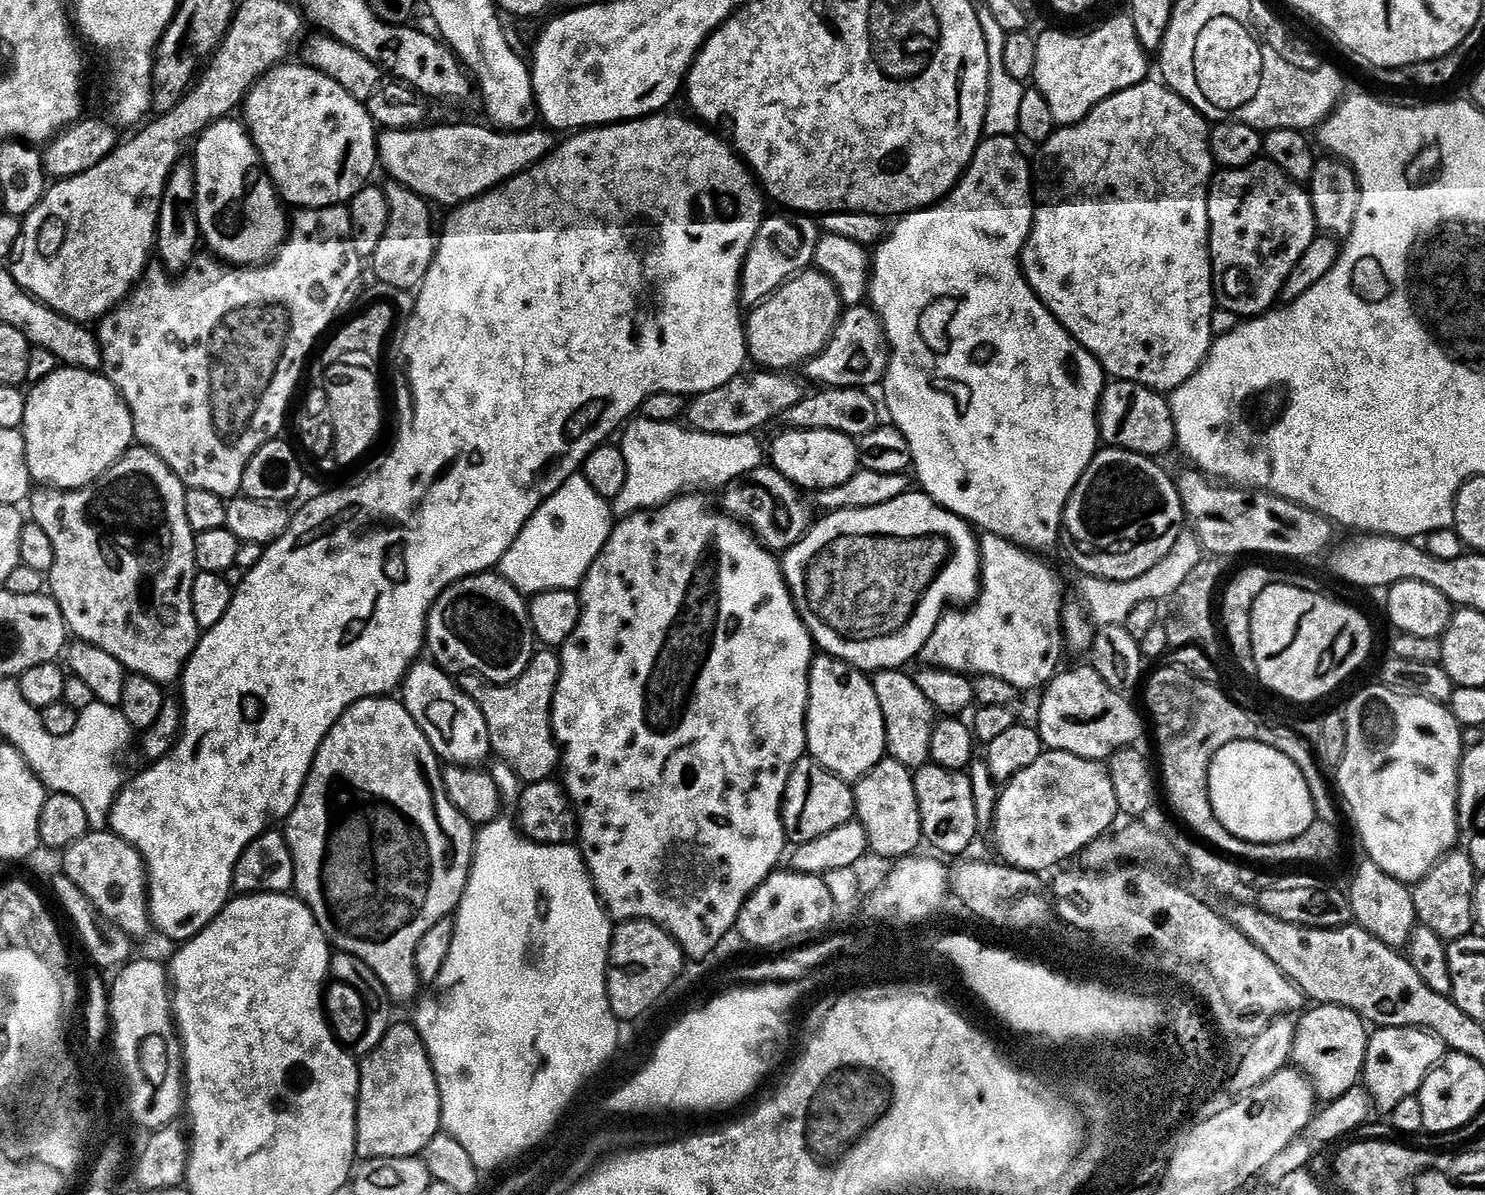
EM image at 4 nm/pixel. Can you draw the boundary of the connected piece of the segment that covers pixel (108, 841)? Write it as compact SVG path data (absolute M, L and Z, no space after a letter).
M92 830L78 842L63 849L62 856L64 856L63 875L68 876L70 881L85 892L90 902L110 922L120 927L131 938L138 938L153 931L152 916L148 912L148 868L138 850L130 846L130 842L126 842L111 830Z

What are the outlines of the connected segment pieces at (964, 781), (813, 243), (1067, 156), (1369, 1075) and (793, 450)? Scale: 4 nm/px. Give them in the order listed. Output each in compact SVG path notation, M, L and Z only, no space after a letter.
M929 762L919 769L916 794L922 814L924 840L932 843L941 857L963 857L965 855L963 852L975 842L980 832L969 773L967 771L951 772L945 768L939 768L934 762Z
M780 214L784 216L765 215L760 223L758 234L750 246L750 250L744 259L744 265L740 271L740 298L739 301L745 309L751 310L756 305L767 300L769 296L784 285L787 280L793 280L802 272L807 272L813 267L816 258L816 247L822 235L822 229L815 224L813 217L808 214Z
M1149 78L1126 90L1106 98L1082 122L1057 127L1046 143L1039 145L1040 161L1034 164L1034 207L1032 229L1024 249L1020 252L1019 266L1024 267L1023 278L1038 299L1052 312L1054 318L1071 334L1095 360L1100 361L1105 373L1113 381L1125 380L1141 384L1161 394L1171 394L1186 382L1204 364L1212 348L1212 255L1208 249L1208 190L1214 175L1214 161L1208 133L1209 121L1196 108L1191 108L1167 84Z
M1376 1028L1368 1037L1363 1087L1370 1093L1377 1109L1381 1108L1384 1114L1391 1114L1406 1098L1419 1093L1430 1070L1434 1070L1445 1055L1446 1046L1442 1038L1425 1029Z
M830 430L783 431L773 438L772 448L770 444L770 464L801 490L809 488L809 493L815 494L842 486L860 468L857 441L853 437Z

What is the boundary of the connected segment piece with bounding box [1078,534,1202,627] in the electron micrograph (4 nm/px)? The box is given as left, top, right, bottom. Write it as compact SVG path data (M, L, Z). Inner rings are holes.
M1182 535L1176 540L1174 548L1170 550L1168 556L1160 561L1156 567L1146 572L1146 574L1131 581L1108 581L1094 576L1083 575L1078 584L1078 590L1083 601L1083 607L1089 616L1089 619L1097 627L1106 625L1125 625L1128 621L1131 611L1141 602L1154 601L1156 603L1167 601L1176 595L1176 592L1182 583L1202 559L1202 550L1193 540L1188 540L1187 535Z

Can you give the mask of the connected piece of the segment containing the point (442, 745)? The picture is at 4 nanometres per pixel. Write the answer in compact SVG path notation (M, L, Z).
M417 662L409 670L402 685L402 702L418 722L422 734L445 765L475 768L493 755L494 745L480 705L460 687L459 683L435 663Z

